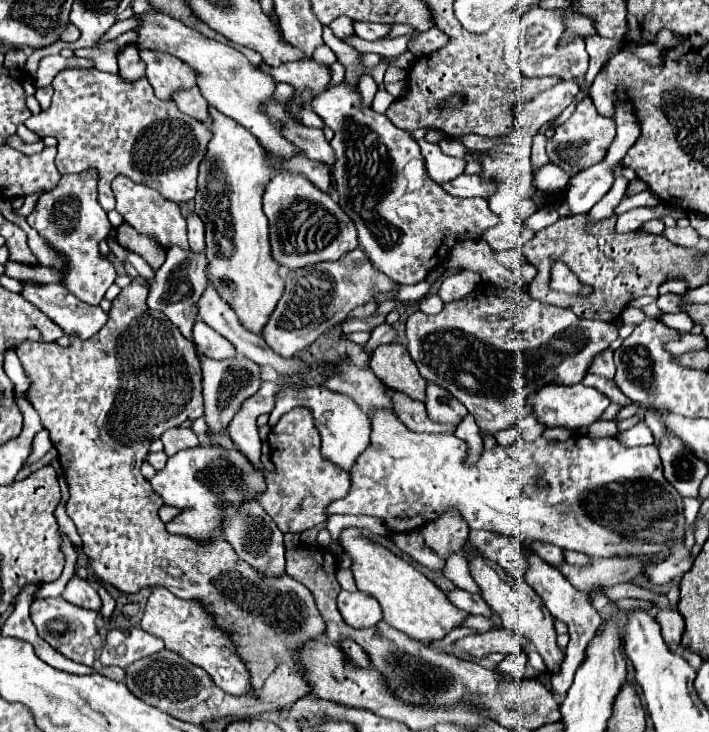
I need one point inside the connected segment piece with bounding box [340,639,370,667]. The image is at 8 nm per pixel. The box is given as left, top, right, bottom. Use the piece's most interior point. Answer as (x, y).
(353, 652)

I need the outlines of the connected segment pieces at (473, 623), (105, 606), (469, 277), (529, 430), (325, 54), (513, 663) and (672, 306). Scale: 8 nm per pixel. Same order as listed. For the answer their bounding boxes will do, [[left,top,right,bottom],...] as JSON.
[[463,617,494,633],[98,587,114,617],[438,271,480,303],[518,415,544,441],[314,45,336,65],[498,651,528,681],[658,293,682,313]]

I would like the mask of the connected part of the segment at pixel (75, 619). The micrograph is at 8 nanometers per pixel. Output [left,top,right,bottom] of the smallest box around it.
[30,597,98,665]

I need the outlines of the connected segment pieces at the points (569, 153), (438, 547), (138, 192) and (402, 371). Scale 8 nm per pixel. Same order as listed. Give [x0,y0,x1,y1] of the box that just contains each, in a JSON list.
[[546,97,614,175],[420,509,468,559],[112,175,190,249],[370,343,426,401]]

